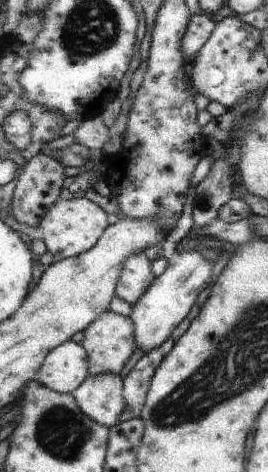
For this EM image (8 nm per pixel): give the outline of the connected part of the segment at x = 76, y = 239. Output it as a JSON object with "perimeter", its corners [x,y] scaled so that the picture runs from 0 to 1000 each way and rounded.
{"perimeter":[[[317,417],[235,424],[220,419],[190,436],[190,445],[168,453],[149,483],[157,485],[157,508],[172,525],[201,542],[201,551],[220,555],[246,547],[280,547],[299,538],[332,534],[388,500],[403,485],[399,449]]]}

